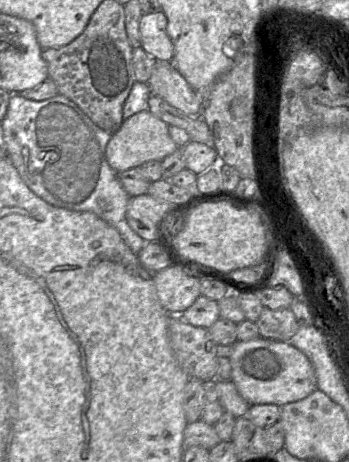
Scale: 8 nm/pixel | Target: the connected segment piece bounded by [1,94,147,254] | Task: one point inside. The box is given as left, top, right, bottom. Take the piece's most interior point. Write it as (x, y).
(60, 153)

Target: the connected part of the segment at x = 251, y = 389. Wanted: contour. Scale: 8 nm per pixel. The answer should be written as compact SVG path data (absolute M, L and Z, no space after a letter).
M258 337L236 341L230 357L231 380L250 404L284 404L304 399L317 388L314 367L309 358L288 341Z

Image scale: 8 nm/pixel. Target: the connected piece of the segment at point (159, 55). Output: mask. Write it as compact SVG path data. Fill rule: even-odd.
M162 11L143 14L139 31L141 47L157 62L171 62L174 46L167 34L167 17Z

